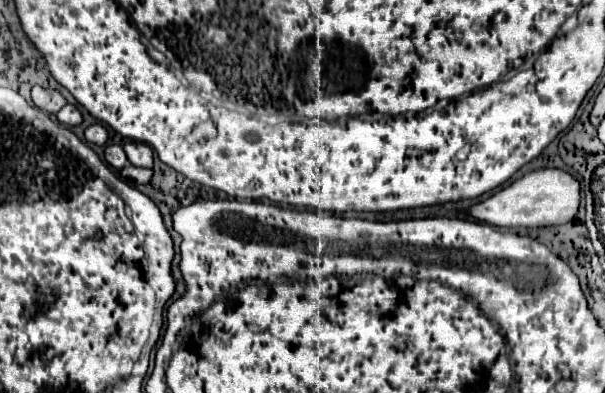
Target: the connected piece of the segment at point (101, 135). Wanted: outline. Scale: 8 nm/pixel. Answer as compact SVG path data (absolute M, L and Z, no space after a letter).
M93 124L93 126L85 128L85 140L91 144L103 146L107 142L107 130L101 124Z

